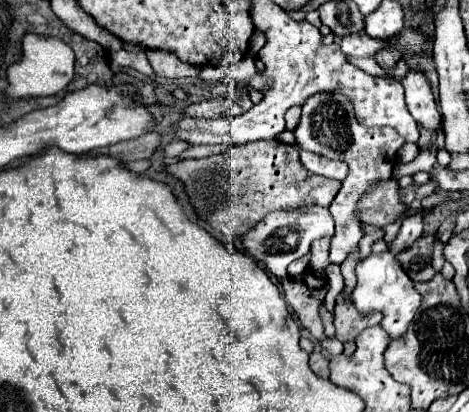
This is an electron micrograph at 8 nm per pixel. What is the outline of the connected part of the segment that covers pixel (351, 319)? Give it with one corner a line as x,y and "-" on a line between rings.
338,296
336,308
334,308
334,326
336,326
336,338
340,342
354,342
356,336
370,326
370,322
380,322
382,314
360,314
350,300

